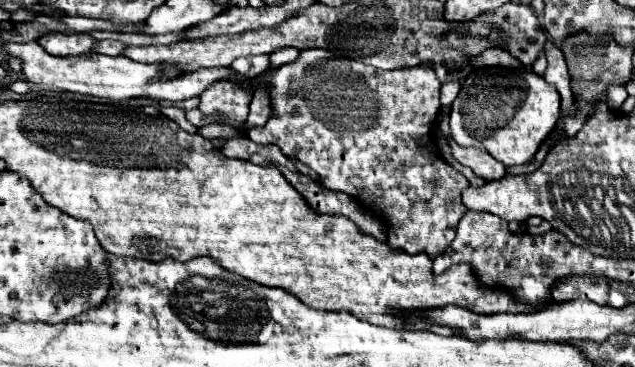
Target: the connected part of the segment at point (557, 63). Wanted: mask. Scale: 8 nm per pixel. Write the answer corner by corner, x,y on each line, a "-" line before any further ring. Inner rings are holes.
548,41
544,45
544,53
548,59
548,67
542,73
542,77
546,83
552,83
558,89
558,93
562,97
562,115
572,115
572,113
576,113
576,105
574,105
574,95
570,91
570,75
566,69
564,55
552,41

